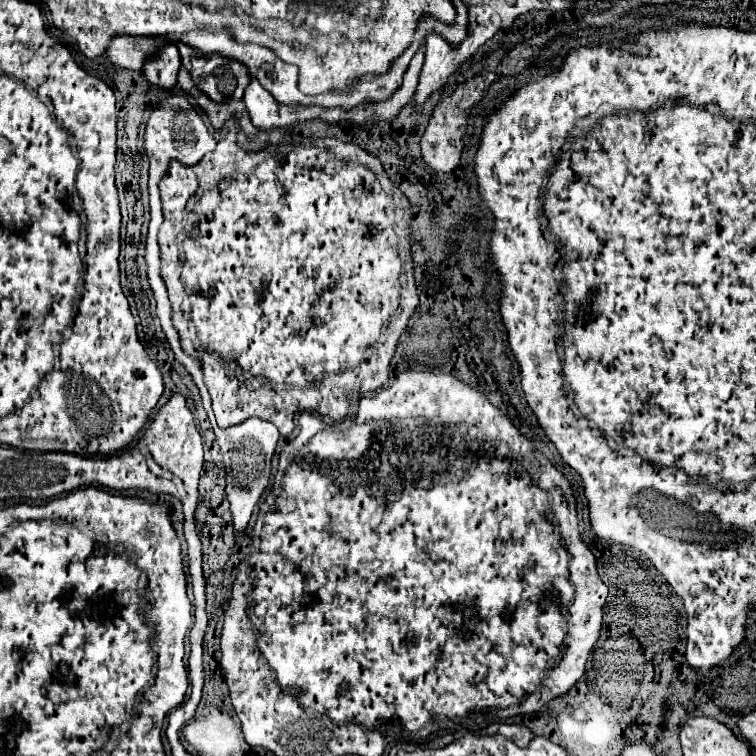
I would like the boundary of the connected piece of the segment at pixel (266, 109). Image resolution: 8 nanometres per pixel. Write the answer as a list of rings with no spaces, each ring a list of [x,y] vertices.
[[[250,76],[250,84],[246,86],[242,100],[256,128],[268,130],[268,128],[288,126],[302,120],[302,116],[298,116],[294,108],[278,108],[278,104],[274,104],[274,96],[270,96],[270,92],[266,92],[254,76]]]

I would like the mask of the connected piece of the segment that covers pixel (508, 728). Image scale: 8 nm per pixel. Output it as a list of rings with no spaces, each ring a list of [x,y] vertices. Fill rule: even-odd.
[[[500,724],[498,726],[498,734],[506,736],[508,740],[512,740],[518,746],[528,746],[528,742],[534,738],[534,734],[524,726],[524,724]]]

